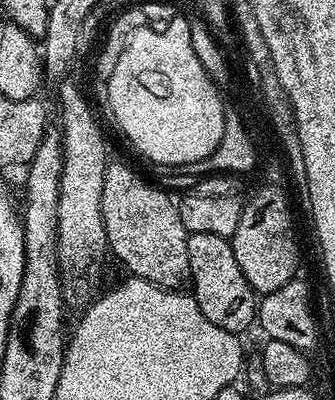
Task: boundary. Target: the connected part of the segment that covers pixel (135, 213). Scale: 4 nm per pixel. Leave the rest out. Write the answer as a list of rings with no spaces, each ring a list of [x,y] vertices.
[[[113,161],[106,172],[106,180],[102,180],[102,220],[106,224],[106,236],[108,237],[108,248],[111,257],[116,257],[122,265],[128,269],[127,273],[133,278],[141,278],[155,286],[161,286],[164,290],[183,291],[185,287],[191,283],[192,273],[190,272],[190,252],[188,251],[188,230],[182,224],[182,216],[180,215],[179,205],[167,194],[164,190],[159,190],[156,186],[151,186],[146,179],[140,174],[135,174],[128,166],[123,166],[122,163]]]

